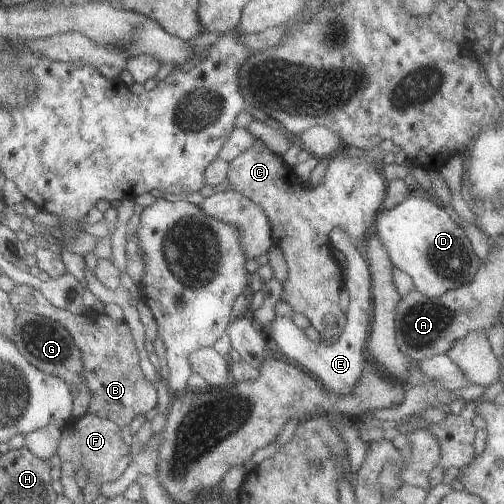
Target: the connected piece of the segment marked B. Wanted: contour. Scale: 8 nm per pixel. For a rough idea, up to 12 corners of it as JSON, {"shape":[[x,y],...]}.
{"shape":[[25,283],[17,312],[59,322],[80,349],[89,412],[119,427],[157,404],[130,327],[53,307]]}

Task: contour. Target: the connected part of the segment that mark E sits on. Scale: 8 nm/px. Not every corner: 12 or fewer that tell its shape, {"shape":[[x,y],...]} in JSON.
{"shape":[[334,227],[345,255],[347,322],[332,342],[309,340],[290,317],[264,328],[272,349],[349,395],[369,357],[371,274],[351,236]]}

